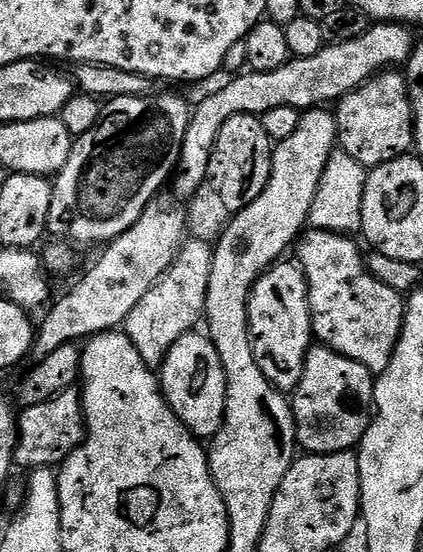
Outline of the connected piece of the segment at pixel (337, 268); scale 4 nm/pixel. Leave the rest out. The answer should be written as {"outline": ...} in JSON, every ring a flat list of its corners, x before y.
{"outline":[[305,231,295,249,295,252,297,251,295,259,304,271,308,283,313,337,323,347,366,366,366,370,370,370,373,374,379,374,386,370,386,366,390,366,390,358,394,354,404,325,406,300,401,293,390,290,390,286,382,286,382,282,378,282,368,273,365,253,363,251,360,253,359,246,352,240,355,239,351,235,339,232]]}

